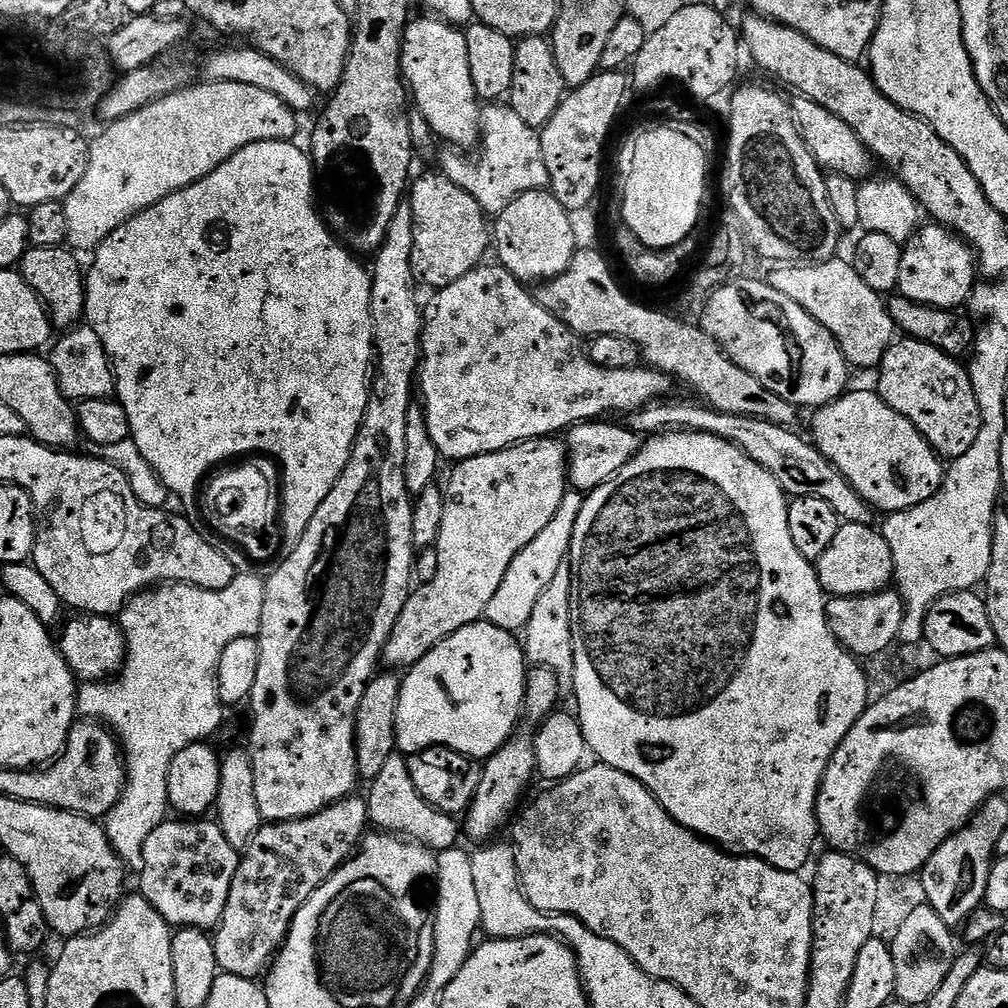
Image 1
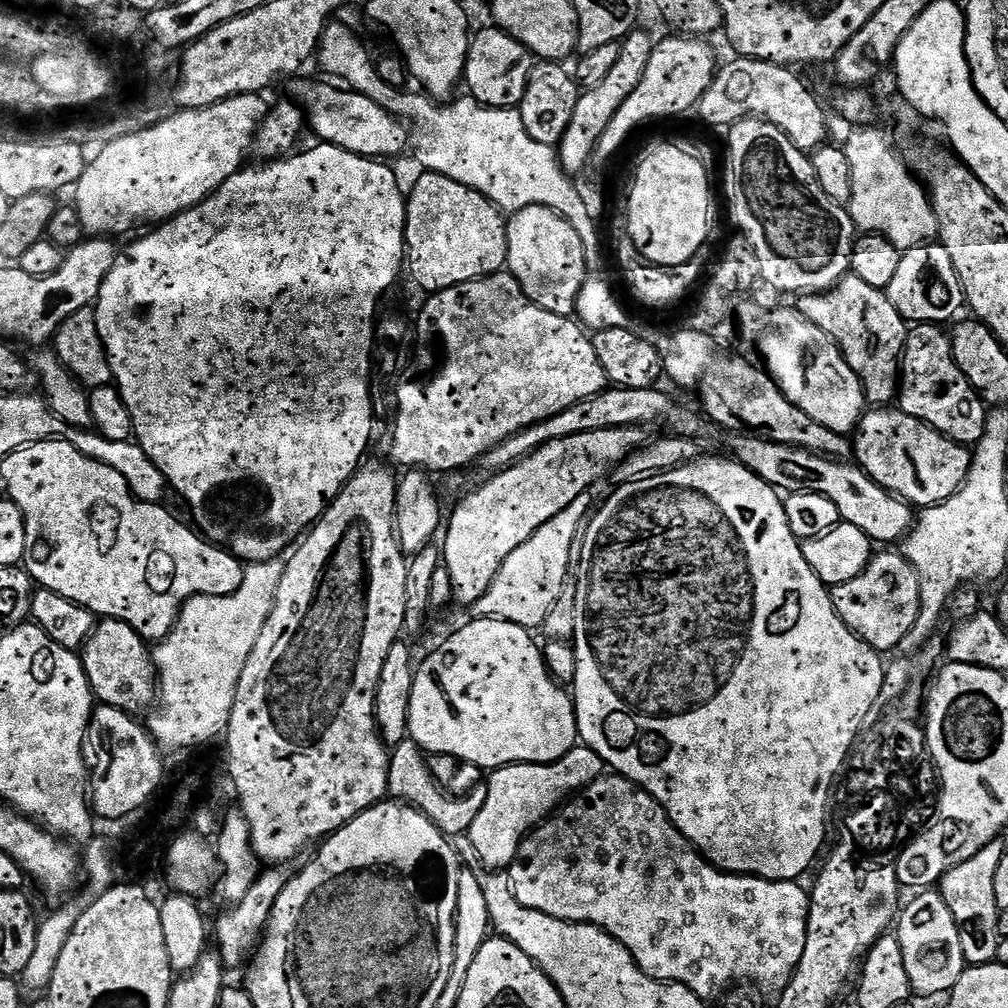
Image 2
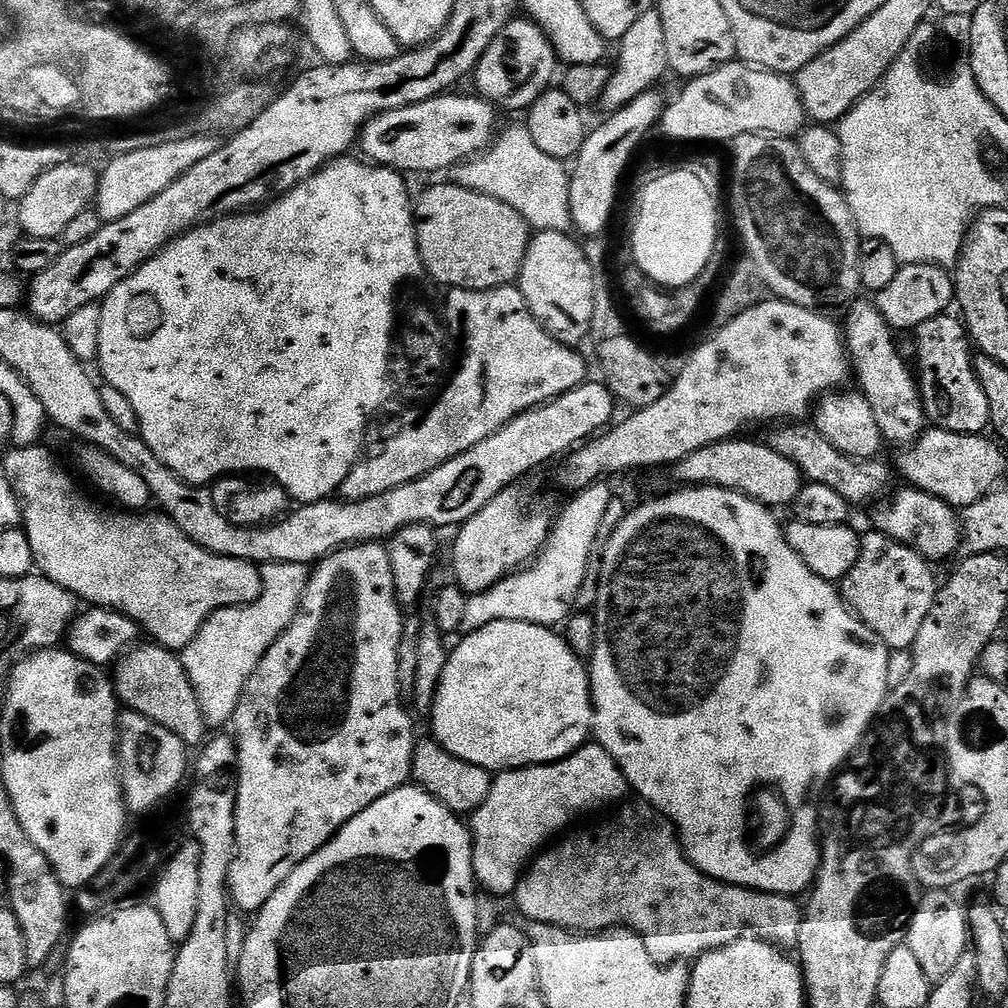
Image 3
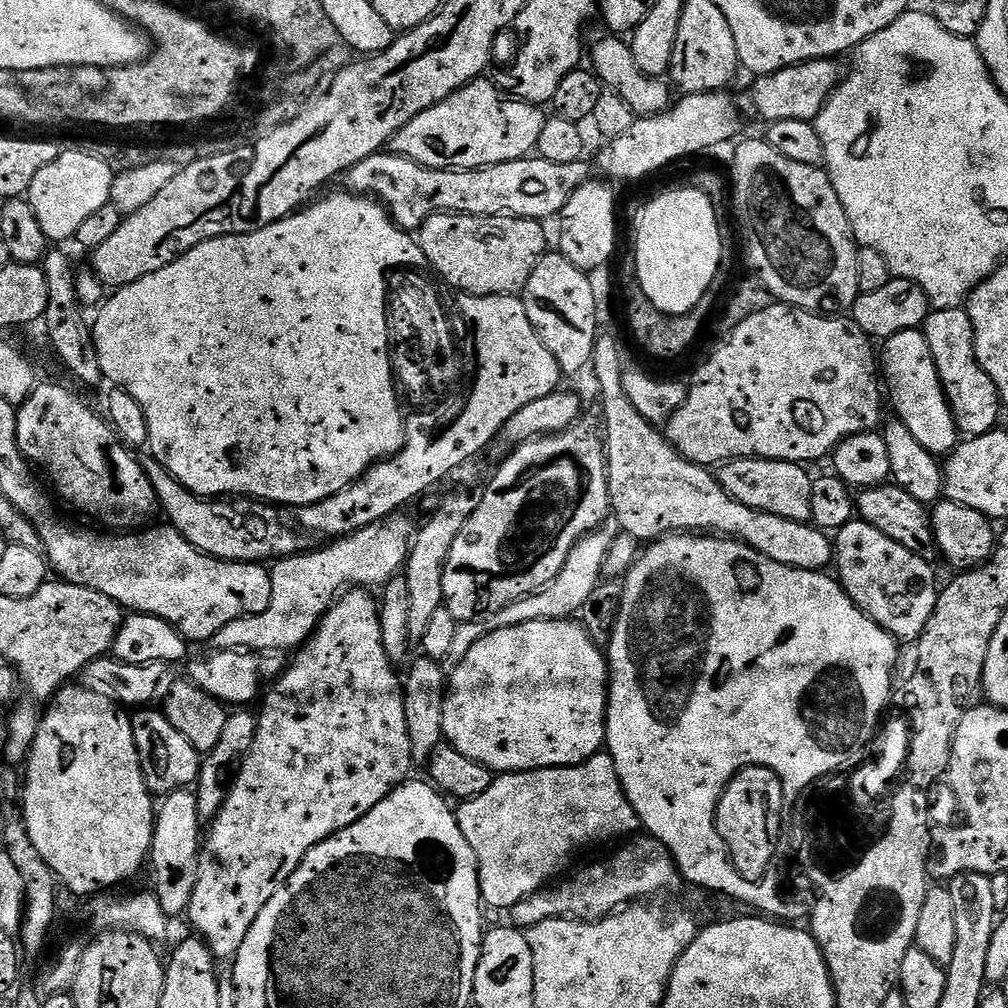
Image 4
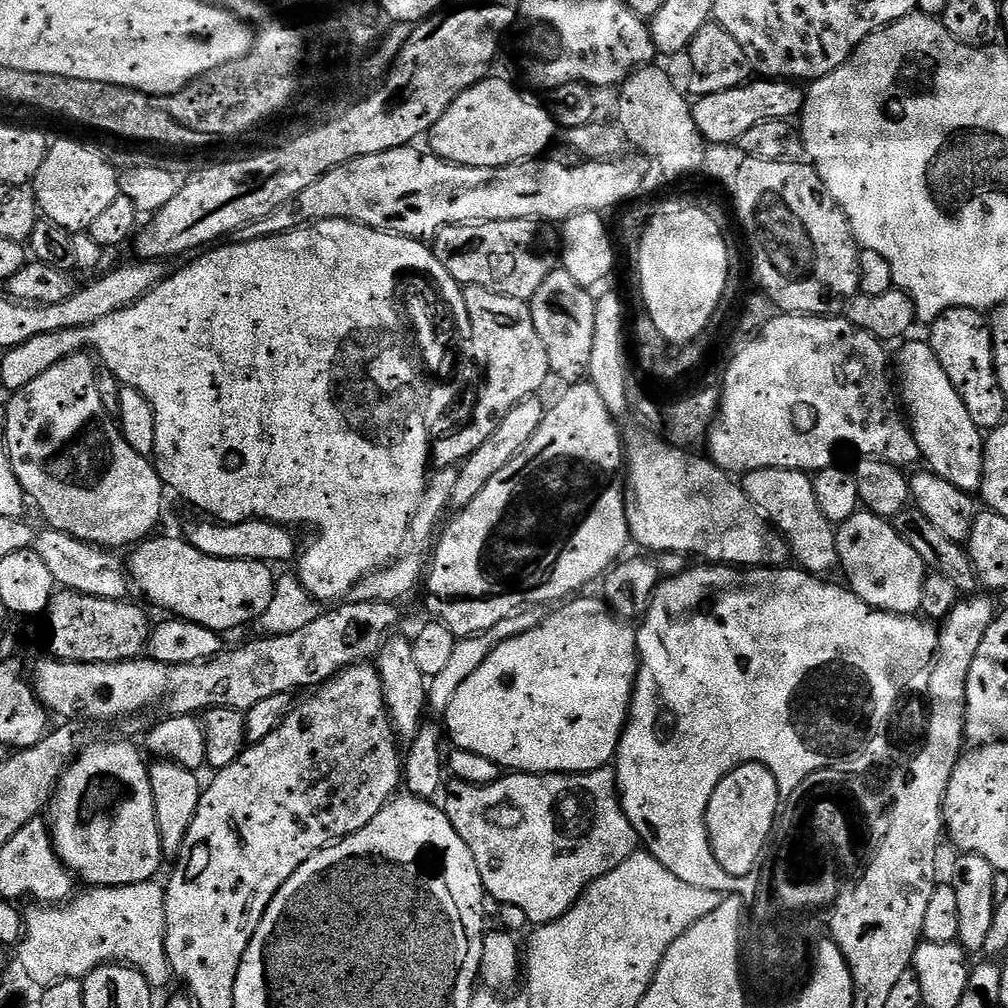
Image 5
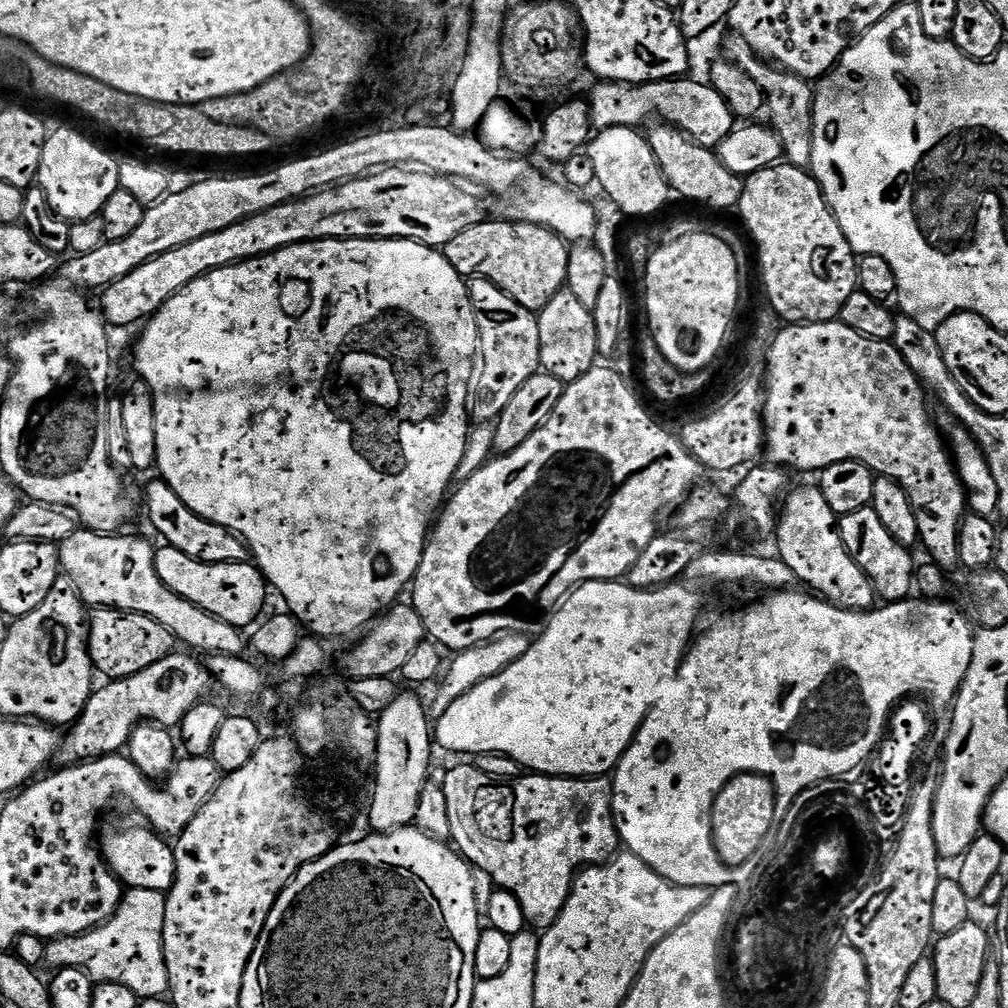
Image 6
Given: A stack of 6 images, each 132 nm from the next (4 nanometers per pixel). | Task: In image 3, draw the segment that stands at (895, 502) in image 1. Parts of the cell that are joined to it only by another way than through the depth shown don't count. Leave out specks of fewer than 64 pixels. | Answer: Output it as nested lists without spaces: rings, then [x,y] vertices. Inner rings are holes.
[[[929,427],[920,439],[903,449],[900,472],[907,483],[926,494],[934,494],[957,510],[963,510],[990,495],[1004,476],[1004,456],[1001,445],[987,435],[967,436],[947,432],[944,428]]]

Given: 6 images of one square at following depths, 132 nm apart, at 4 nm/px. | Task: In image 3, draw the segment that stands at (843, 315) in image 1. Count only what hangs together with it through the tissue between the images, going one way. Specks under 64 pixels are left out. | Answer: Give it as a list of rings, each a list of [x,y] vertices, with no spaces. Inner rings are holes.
[[[864,298],[857,299],[847,312],[848,321],[843,321],[842,331],[852,362],[854,380],[860,383],[858,391],[866,398],[866,402],[870,402],[870,410],[874,410],[874,422],[878,422],[878,430],[889,445],[912,444],[926,431],[926,417],[917,381],[908,374],[904,360],[896,350],[893,329],[888,327],[875,303],[868,301],[867,304]]]

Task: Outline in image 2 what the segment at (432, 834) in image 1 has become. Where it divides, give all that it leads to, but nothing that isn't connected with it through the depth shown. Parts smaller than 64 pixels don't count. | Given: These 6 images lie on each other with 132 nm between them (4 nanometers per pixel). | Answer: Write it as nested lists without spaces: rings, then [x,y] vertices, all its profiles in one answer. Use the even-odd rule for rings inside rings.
[[[406,739],[391,749],[388,758],[388,796],[393,801],[409,804],[418,809],[442,834],[449,838],[463,837],[474,826],[474,818],[482,811],[488,793],[487,783],[481,782],[464,795],[452,795],[444,791],[440,784],[432,777],[428,769],[429,757],[423,748],[415,744],[412,739]]]

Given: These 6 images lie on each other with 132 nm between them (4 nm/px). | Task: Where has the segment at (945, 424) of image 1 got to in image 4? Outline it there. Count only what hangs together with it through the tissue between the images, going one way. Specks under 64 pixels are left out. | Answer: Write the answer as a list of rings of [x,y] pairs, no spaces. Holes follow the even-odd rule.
[[[963,307],[929,311],[922,331],[933,352],[934,366],[959,431],[968,438],[993,431],[1000,420],[1000,391],[978,362],[974,350],[974,330],[967,311]]]

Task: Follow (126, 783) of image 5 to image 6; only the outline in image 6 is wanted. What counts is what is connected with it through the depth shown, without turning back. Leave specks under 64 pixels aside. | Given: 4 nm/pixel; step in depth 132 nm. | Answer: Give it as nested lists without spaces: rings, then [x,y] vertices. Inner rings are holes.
[[[139,823],[116,824],[108,829],[105,827],[102,832],[102,855],[129,889],[158,890],[167,894],[176,881],[176,853],[173,845],[147,823]]]

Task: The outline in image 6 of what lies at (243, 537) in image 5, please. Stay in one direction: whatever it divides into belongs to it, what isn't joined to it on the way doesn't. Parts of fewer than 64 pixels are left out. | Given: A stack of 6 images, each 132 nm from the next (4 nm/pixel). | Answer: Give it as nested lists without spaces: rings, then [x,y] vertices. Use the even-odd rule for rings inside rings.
[[[156,478],[148,488],[144,500],[148,503],[148,520],[152,528],[164,539],[163,543],[169,548],[182,550],[182,554],[190,554],[198,562],[207,564],[242,564],[249,559],[250,553],[247,544],[230,530],[194,514],[165,480]]]

